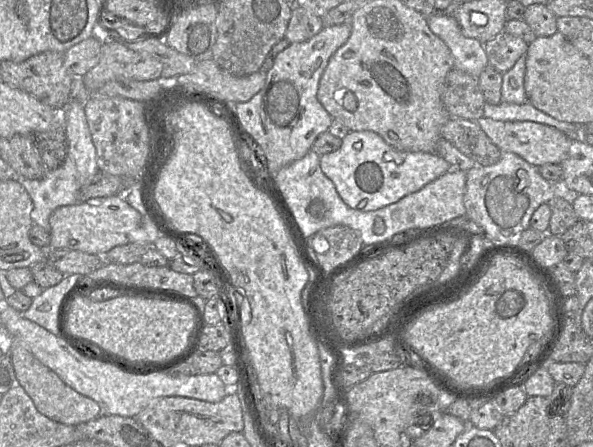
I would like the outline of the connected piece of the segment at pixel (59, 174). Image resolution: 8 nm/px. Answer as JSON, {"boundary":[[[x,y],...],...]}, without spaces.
{"boundary":[[[69,150],[64,164],[55,170],[48,170],[43,178],[18,180],[33,203],[33,224],[47,231],[50,228],[49,218],[54,210],[83,201],[80,198],[80,178]]]}

